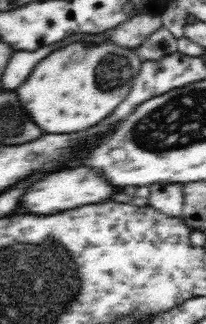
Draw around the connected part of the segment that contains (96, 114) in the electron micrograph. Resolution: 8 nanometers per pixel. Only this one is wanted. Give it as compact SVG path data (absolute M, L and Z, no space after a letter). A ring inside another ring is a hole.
M72 43L50 53L34 67L32 75L18 87L18 99L46 133L76 133L100 123L128 97L142 62L133 48Z

